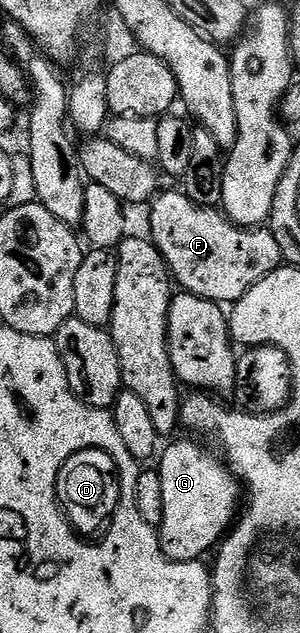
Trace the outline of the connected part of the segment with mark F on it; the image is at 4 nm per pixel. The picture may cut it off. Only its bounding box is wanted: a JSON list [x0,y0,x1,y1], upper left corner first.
[147,191,281,303]

